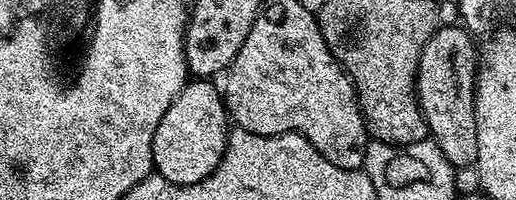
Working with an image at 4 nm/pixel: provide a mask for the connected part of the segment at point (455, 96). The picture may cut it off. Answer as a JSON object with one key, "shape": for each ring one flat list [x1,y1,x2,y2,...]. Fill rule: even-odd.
{"shape":[[441,25,426,41,416,74,416,96,428,126,428,134,453,167,471,168,478,157,478,125,476,124,476,72,478,43,463,25]]}

